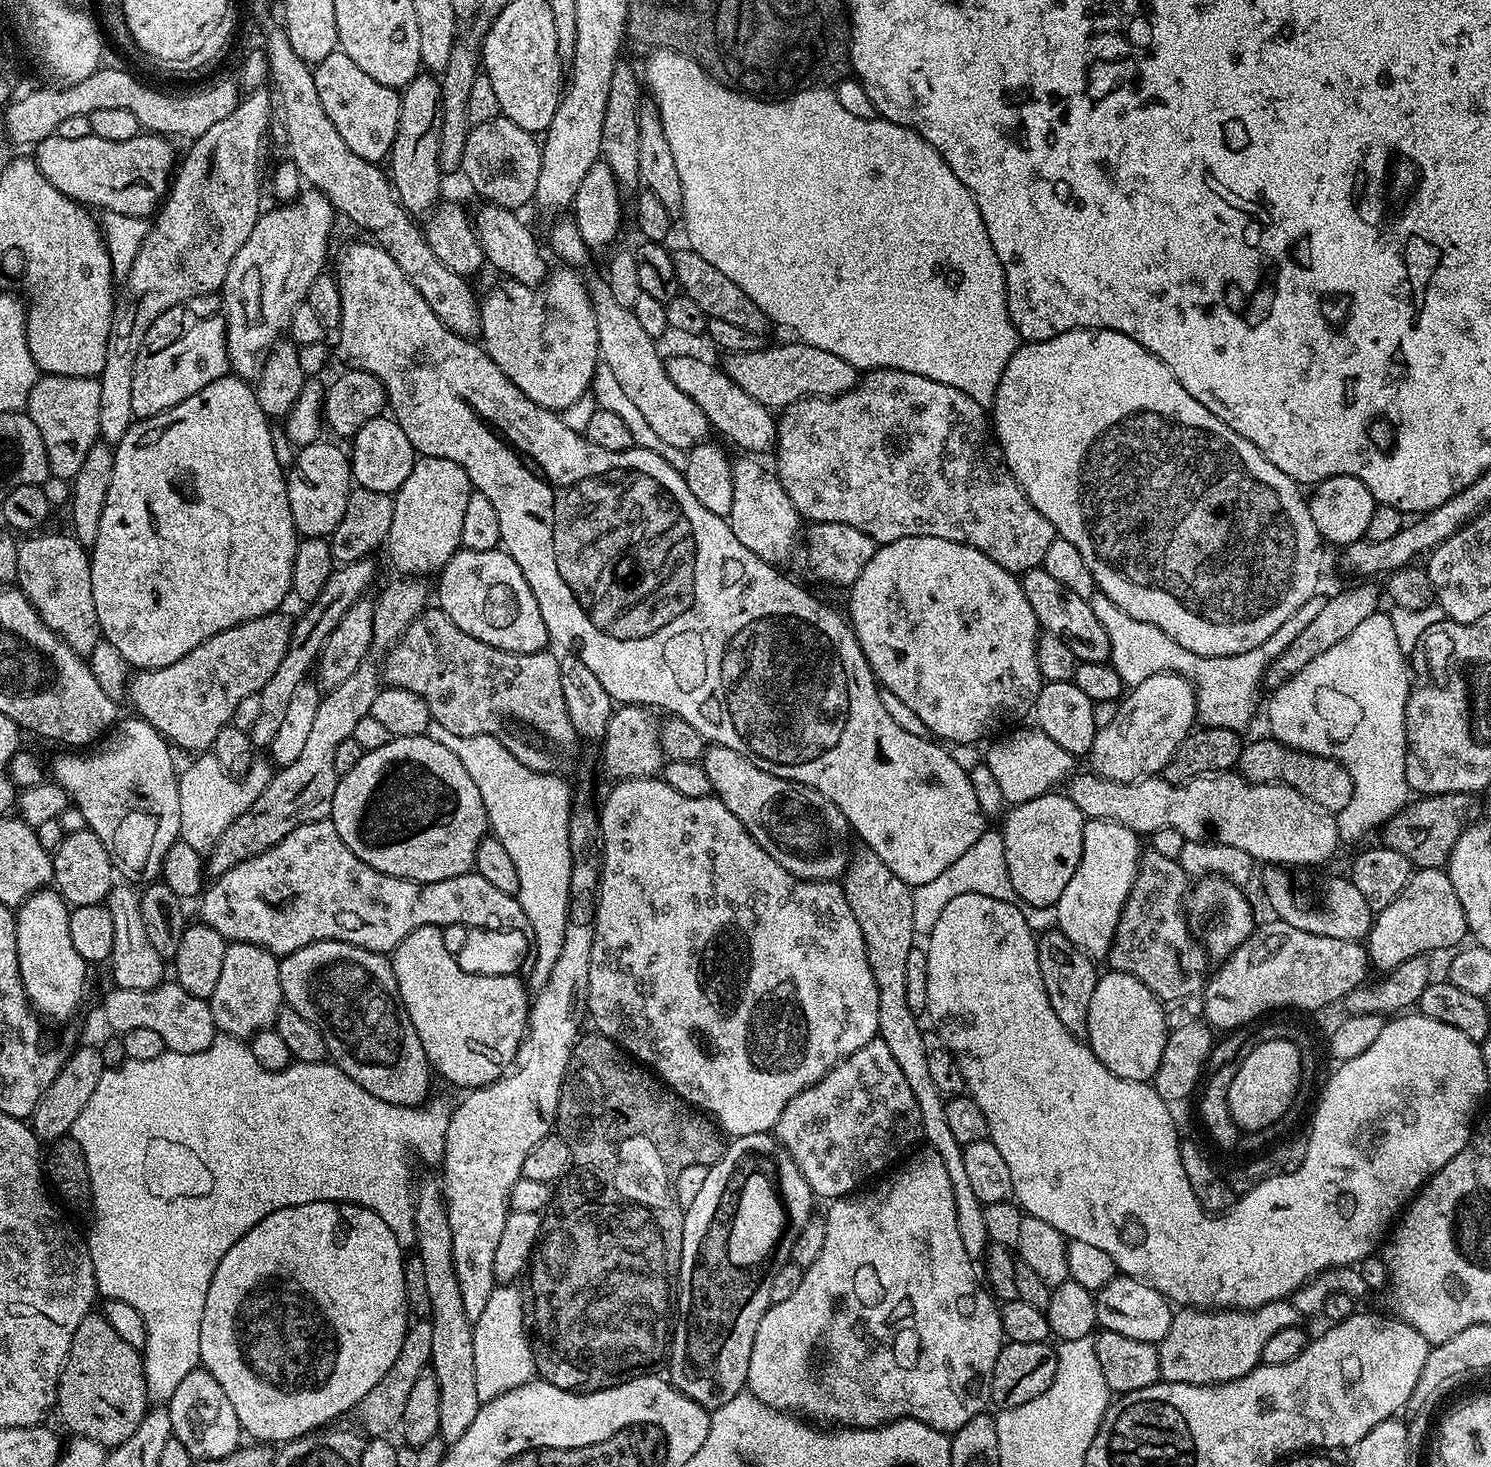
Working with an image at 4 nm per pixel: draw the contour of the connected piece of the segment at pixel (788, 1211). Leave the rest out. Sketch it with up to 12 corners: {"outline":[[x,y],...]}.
{"outline":[[775,1135],[735,1137],[685,1211],[667,1375],[745,1391],[813,1219]]}

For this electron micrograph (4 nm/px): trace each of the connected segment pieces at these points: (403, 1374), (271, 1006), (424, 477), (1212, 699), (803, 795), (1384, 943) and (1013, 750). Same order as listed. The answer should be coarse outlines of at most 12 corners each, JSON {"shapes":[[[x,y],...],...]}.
{"shapes":[[[413,1319],[382,1382],[356,1405],[369,1437],[399,1429],[432,1363],[431,1319]],[[229,943],[211,1001],[217,1029],[251,1038],[284,1004],[280,960]],[[420,456],[394,494],[397,573],[428,578],[462,545],[474,491],[462,466]],[[1099,590],[1090,603],[1125,686],[1185,676],[1203,723],[1238,733],[1270,662],[1302,634],[1302,602],[1262,646],[1199,656],[1130,618]],[[730,746],[716,797],[797,880],[839,881],[848,820],[830,798]],[[1416,868],[1366,937],[1387,974],[1469,935],[1444,868]],[[1038,726],[989,743],[986,762],[1012,806],[1059,789],[1073,756]]]}

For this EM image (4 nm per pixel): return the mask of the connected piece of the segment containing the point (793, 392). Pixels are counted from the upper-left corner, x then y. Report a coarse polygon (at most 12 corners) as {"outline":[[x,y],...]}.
{"outline":[[803,342],[729,352],[724,373],[783,410],[840,396],[858,370]]}

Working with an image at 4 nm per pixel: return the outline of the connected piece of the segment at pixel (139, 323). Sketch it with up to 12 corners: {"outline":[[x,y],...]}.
{"outline":[[267,87],[195,137],[112,313],[100,440],[146,330],[224,287],[258,222]]}

